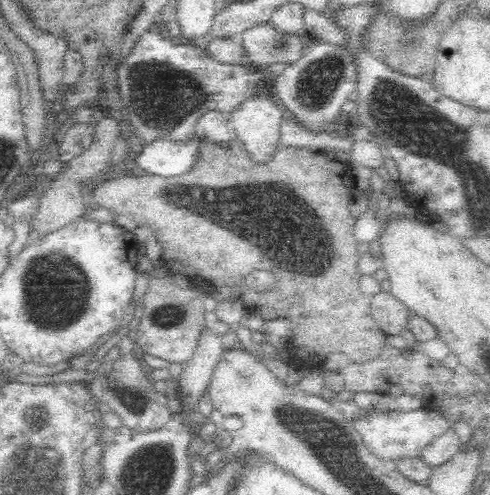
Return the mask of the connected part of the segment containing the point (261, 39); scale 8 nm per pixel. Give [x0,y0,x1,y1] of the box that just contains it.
[241,20,315,69]

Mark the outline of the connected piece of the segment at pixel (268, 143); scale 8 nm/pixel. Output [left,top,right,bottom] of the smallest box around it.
[229,97,285,166]

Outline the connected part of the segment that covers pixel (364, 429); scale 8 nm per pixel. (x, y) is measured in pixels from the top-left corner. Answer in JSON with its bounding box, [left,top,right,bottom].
[352,408,453,461]

